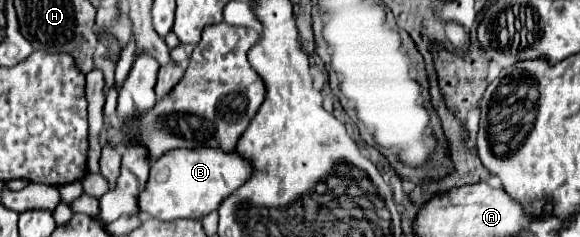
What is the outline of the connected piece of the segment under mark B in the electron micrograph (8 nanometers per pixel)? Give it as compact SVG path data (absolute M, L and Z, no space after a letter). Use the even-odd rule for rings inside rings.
M213 146L169 150L151 166L145 192L139 196L139 208L157 220L177 218L203 218L219 208L219 204L241 188L253 176L251 160L243 158L237 150L225 152Z

